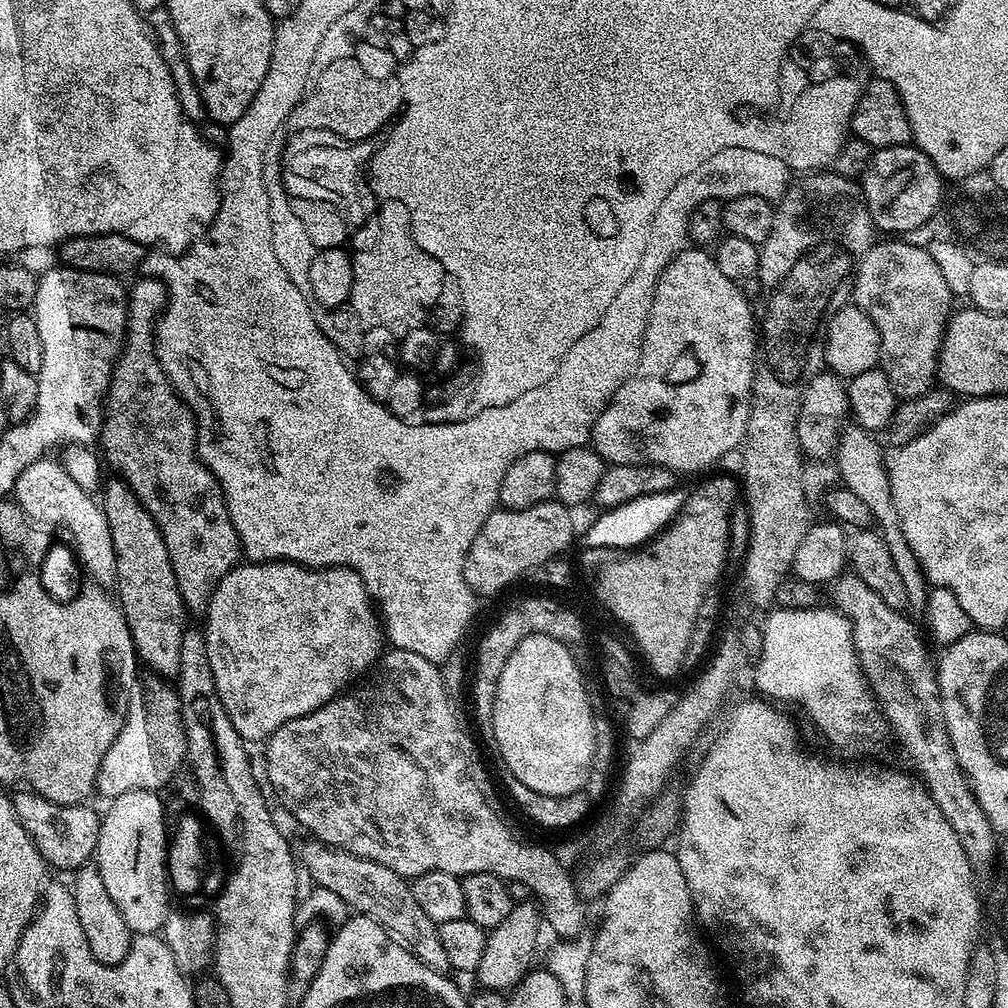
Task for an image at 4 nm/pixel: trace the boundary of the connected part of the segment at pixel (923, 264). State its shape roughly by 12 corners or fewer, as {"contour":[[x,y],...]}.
{"contour":[[888,238],[854,268],[900,400],[937,383],[954,297],[927,247]]}

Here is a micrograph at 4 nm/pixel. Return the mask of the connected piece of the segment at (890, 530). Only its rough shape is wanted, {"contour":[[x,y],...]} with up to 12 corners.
{"contour":[[845,425],[834,463],[870,507],[905,583],[907,609],[930,585],[902,531],[888,460],[873,433]]}

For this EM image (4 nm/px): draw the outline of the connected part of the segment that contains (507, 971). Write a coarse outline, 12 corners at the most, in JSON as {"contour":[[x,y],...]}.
{"contour":[[513,903],[474,973],[507,993],[533,971],[542,912]]}

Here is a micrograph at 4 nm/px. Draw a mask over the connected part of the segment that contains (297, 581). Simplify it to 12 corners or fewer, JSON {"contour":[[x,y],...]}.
{"contour":[[241,562],[202,631],[245,742],[382,655],[349,568]]}

